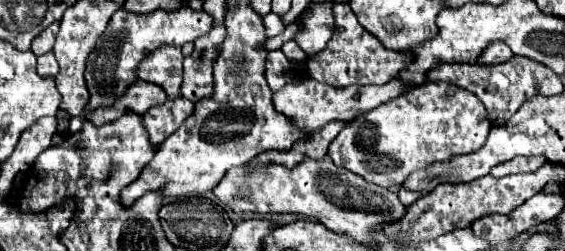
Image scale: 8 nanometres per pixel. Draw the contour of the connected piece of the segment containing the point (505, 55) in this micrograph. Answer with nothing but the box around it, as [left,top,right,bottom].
[480,40,514,64]

